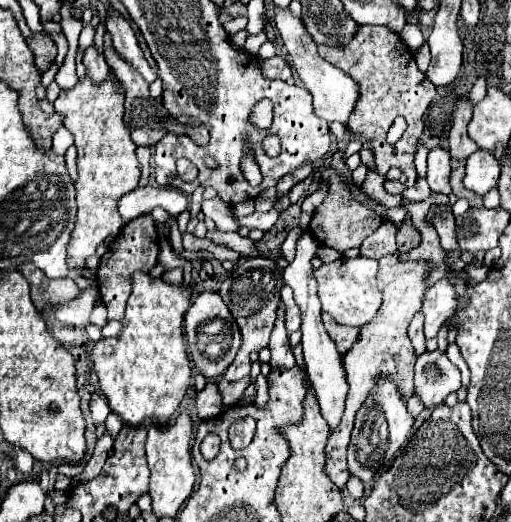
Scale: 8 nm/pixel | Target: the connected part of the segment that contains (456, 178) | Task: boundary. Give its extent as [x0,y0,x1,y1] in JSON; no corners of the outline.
[451,166,483,206]

